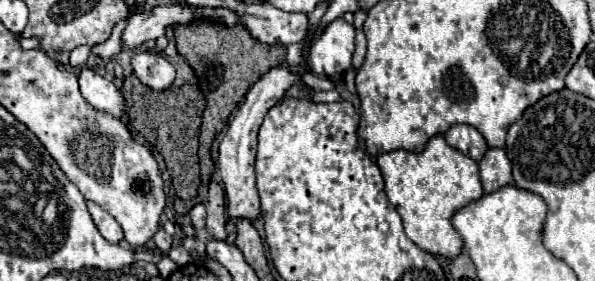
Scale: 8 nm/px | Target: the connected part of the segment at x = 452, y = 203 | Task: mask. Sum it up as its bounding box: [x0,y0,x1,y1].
[376,134,484,258]

